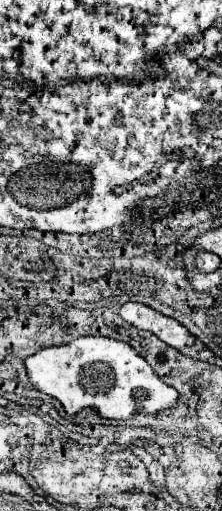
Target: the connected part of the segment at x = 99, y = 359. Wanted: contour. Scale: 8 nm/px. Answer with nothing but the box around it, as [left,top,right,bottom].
[24,337,178,419]

